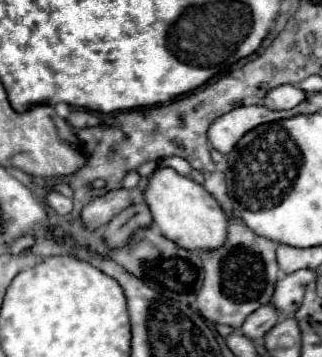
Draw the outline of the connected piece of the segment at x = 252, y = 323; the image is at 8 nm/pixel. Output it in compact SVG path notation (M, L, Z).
M263 305L263 309L257 309L255 313L251 313L251 317L245 319L241 331L249 337L249 339L257 339L263 337L277 321L279 321L279 311L273 305Z

